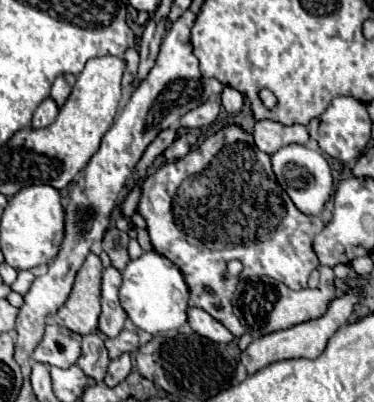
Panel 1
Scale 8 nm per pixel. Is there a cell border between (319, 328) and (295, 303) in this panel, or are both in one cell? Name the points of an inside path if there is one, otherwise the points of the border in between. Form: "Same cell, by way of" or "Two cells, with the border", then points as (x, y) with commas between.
Two cells, with the border (254, 339), (259, 339), (276, 331), (289, 329), (306, 321), (319, 319), (323, 314), (326, 314), (330, 303), (338, 296), (338, 293)

